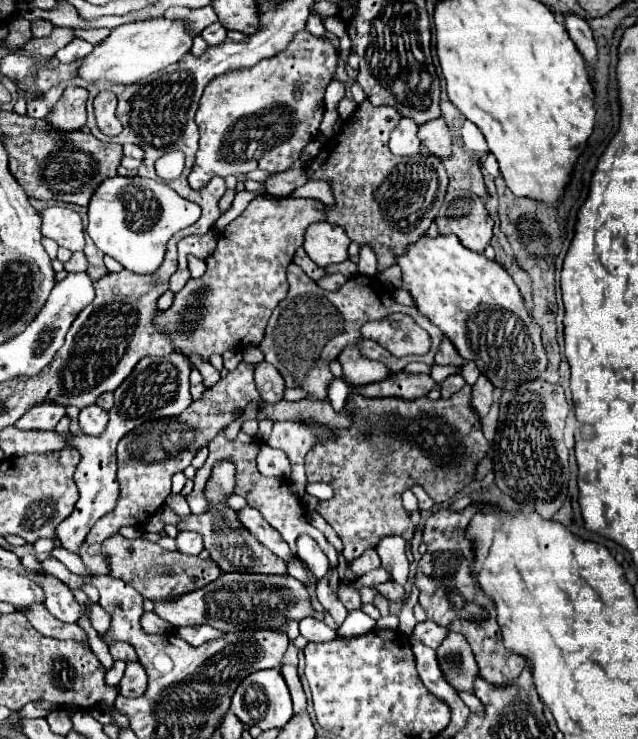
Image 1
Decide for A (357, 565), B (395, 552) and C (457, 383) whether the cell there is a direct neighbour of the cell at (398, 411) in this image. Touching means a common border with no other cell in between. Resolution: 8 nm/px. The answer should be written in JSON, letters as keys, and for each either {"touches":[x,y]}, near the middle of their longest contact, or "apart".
{"A":{"touches":[362,553]},"B":{"touches":[391,535]},"C":{"touches":[454,394]}}

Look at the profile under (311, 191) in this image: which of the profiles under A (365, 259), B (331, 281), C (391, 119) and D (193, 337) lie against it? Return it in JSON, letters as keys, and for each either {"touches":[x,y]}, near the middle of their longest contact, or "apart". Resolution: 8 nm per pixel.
{"A":"apart","B":"apart","C":{"touches":[330,190]},"D":{"touches":[307,197]}}

